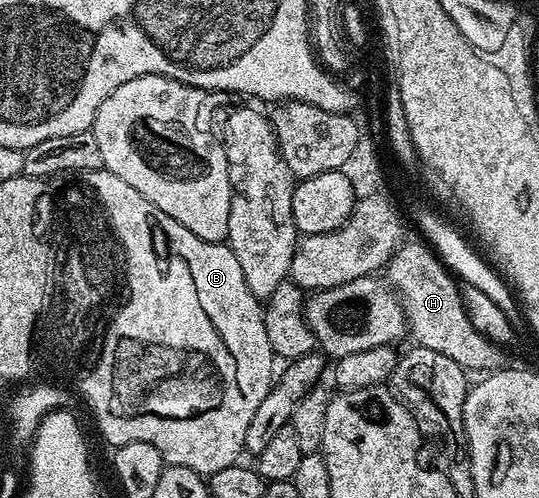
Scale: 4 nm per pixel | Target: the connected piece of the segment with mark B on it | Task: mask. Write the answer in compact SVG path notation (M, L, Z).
M106 169L74 171L68 175L49 175L46 179L40 179L39 195L35 195L35 203L31 203L31 219L47 219L45 231L39 237L39 241L43 241L45 251L47 251L47 262L46 282L43 283L43 294L39 300L39 310L35 312L35 318L32 319L31 331L28 331L27 370L23 373L23 380L46 381L48 384L62 385L64 388L70 389L80 396L83 394L87 398L88 405L91 406L92 413L95 414L95 423L99 426L99 431L103 434L104 441L111 443L110 446L112 448L123 447L133 441L145 441L149 445L153 445L157 449L157 453L161 453L164 464L173 467L188 467L204 477L209 477L213 473L217 473L217 469L236 466L238 459L235 458L238 455L242 456L244 454L245 432L249 430L249 421L253 417L253 413L257 413L257 405L261 405L261 401L265 401L265 397L271 391L271 384L273 382L271 359L273 360L273 352L269 345L269 337L265 333L263 307L260 300L255 299L249 293L249 285L245 285L245 273L241 273L241 265L237 265L237 257L232 253L226 242L210 243L193 233L189 233L189 229L185 229L185 225L173 221L173 217L169 217L169 213L161 213L161 209L157 209L157 205L145 201L145 197L141 197L141 193L137 193L137 189L133 189L133 185L125 185L125 181L121 181L121 177L117 177L112 171Z

